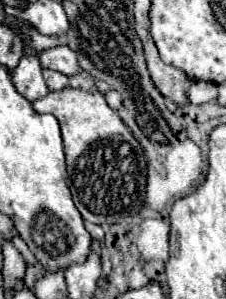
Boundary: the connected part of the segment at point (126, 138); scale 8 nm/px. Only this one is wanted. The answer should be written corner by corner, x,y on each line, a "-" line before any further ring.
65,87
61,91
53,91
53,93
45,95
43,99
37,99
33,103
33,109
37,113
55,115
61,125
63,147
65,147
65,157
67,157
67,175
69,175
67,185
71,189
73,203
85,221
91,221
97,225
113,225
113,223
119,223
121,219
129,217
133,209
143,205
145,181
147,181
147,163
143,159
143,149
133,139
131,131
123,125
117,111
113,111
105,103
105,95
101,91
97,91
97,89
83,91
83,89

